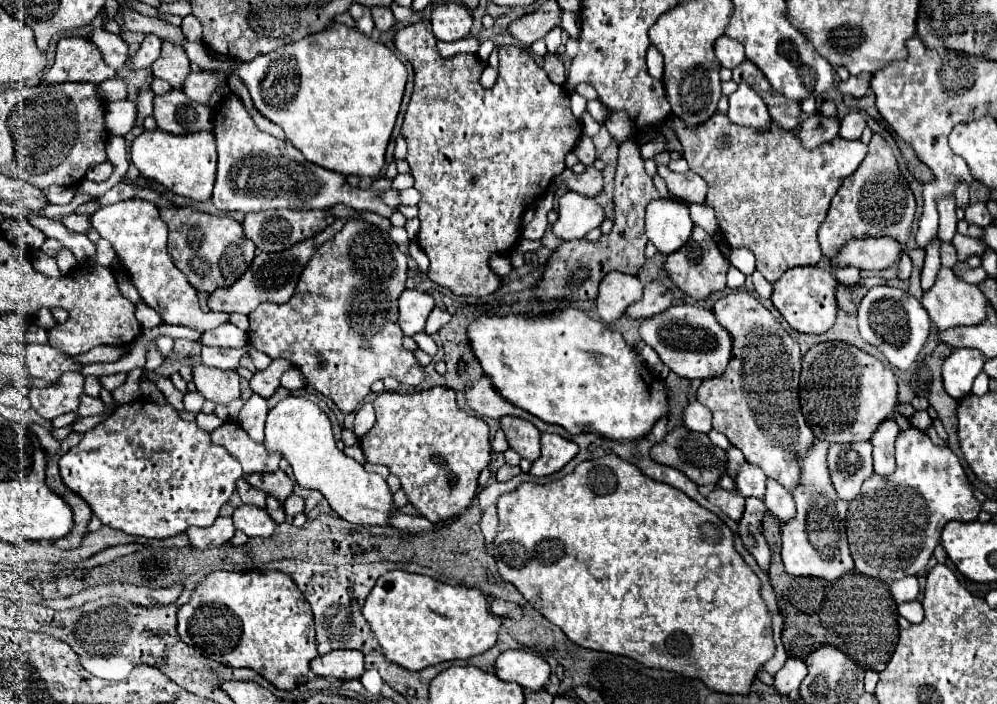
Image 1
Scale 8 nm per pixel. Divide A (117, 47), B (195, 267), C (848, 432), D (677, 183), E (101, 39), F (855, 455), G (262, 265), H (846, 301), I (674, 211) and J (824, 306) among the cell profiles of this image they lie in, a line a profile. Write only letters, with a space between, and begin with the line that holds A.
A E
B
C
D
F
G
H
I
J

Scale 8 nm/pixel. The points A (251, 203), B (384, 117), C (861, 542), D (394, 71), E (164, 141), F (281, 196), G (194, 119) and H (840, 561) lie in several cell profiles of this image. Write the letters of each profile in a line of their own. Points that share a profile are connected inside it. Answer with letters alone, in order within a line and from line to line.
A F
B D
C
E
G
H

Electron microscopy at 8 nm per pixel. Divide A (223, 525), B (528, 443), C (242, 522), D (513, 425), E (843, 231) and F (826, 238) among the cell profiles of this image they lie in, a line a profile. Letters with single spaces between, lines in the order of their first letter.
A
B D
C
E F

